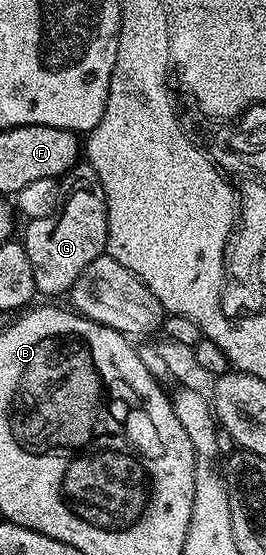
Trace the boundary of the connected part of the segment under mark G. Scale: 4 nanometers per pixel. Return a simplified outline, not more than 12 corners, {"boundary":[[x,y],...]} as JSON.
{"boundary":[[77,163],[23,237],[42,297],[64,297],[109,237],[103,186]]}

